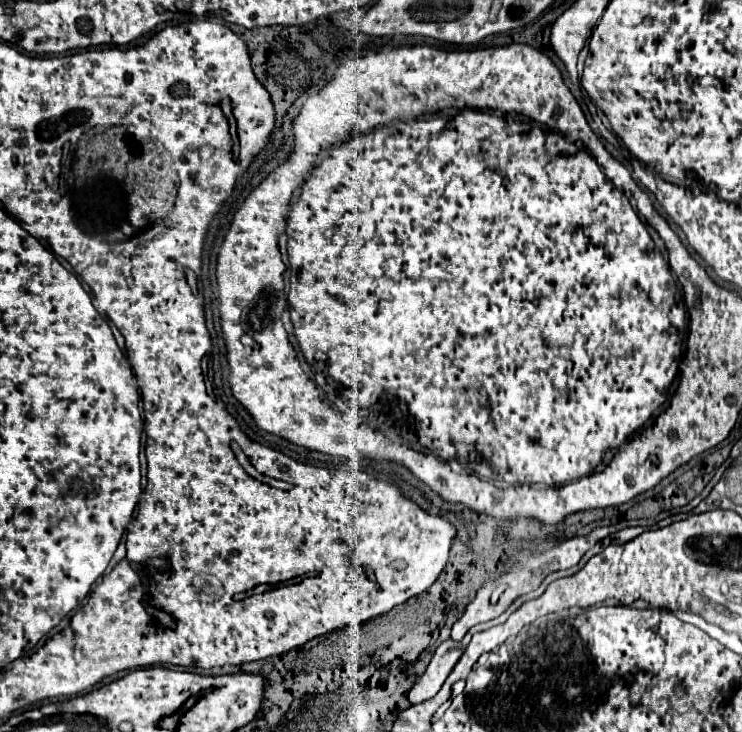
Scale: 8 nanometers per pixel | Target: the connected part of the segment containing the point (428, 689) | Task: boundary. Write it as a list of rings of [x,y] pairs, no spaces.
[[[467,634],[461,642],[447,640],[447,642],[443,642],[443,644],[435,650],[433,660],[431,660],[431,664],[427,666],[425,674],[415,682],[415,686],[413,686],[413,688],[409,690],[409,694],[407,694],[407,698],[409,698],[411,704],[421,704],[421,702],[433,698],[433,696],[439,692],[439,688],[443,686],[445,678],[447,678],[449,672],[453,670],[455,662],[461,658],[463,650],[467,648],[469,640],[471,640],[471,634]]]

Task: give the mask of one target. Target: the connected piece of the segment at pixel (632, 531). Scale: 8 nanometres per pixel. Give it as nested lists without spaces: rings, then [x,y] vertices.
[[[636,526],[636,527],[628,527],[625,529],[622,529],[615,534],[611,536],[612,542],[616,543],[625,543],[629,540],[632,540],[633,538],[637,537],[639,534],[645,532],[645,530],[653,529],[653,527],[650,526]]]

